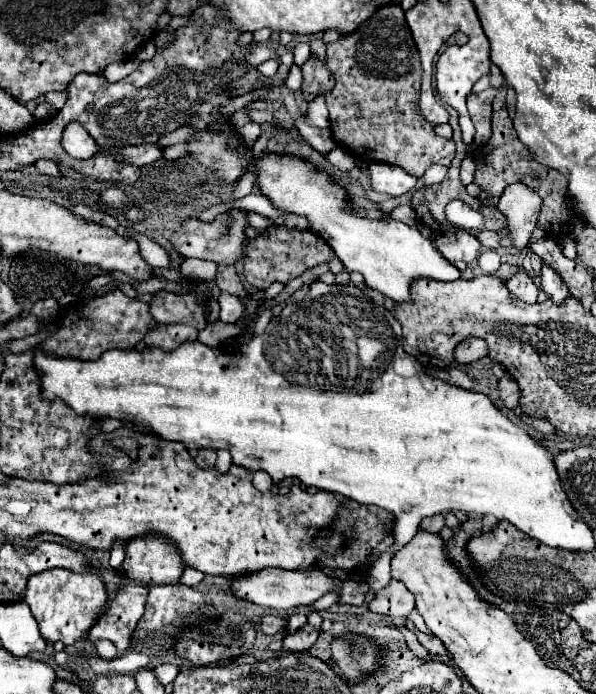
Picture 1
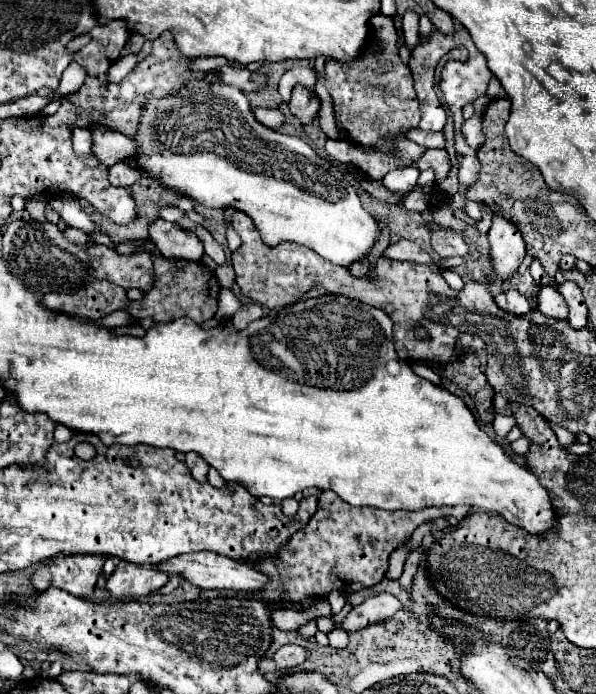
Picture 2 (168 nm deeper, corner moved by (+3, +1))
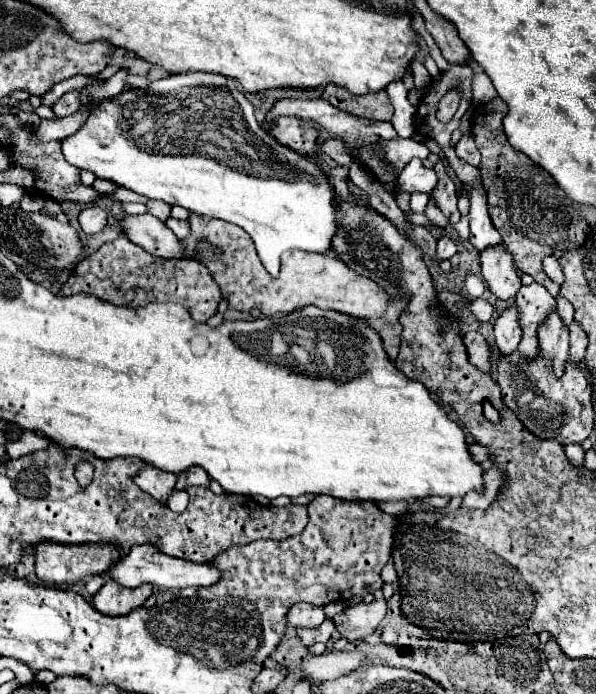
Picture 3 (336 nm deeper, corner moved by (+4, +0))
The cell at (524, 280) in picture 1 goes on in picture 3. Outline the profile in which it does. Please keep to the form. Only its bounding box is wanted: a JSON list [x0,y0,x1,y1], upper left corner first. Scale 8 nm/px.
[495,307,521,355]

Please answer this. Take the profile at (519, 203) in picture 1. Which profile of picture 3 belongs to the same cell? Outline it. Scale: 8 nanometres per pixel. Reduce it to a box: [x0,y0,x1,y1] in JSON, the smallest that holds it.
[481,247,521,301]

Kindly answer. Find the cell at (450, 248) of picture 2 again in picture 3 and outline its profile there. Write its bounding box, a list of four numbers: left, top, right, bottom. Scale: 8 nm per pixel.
[437,235,457,259]

